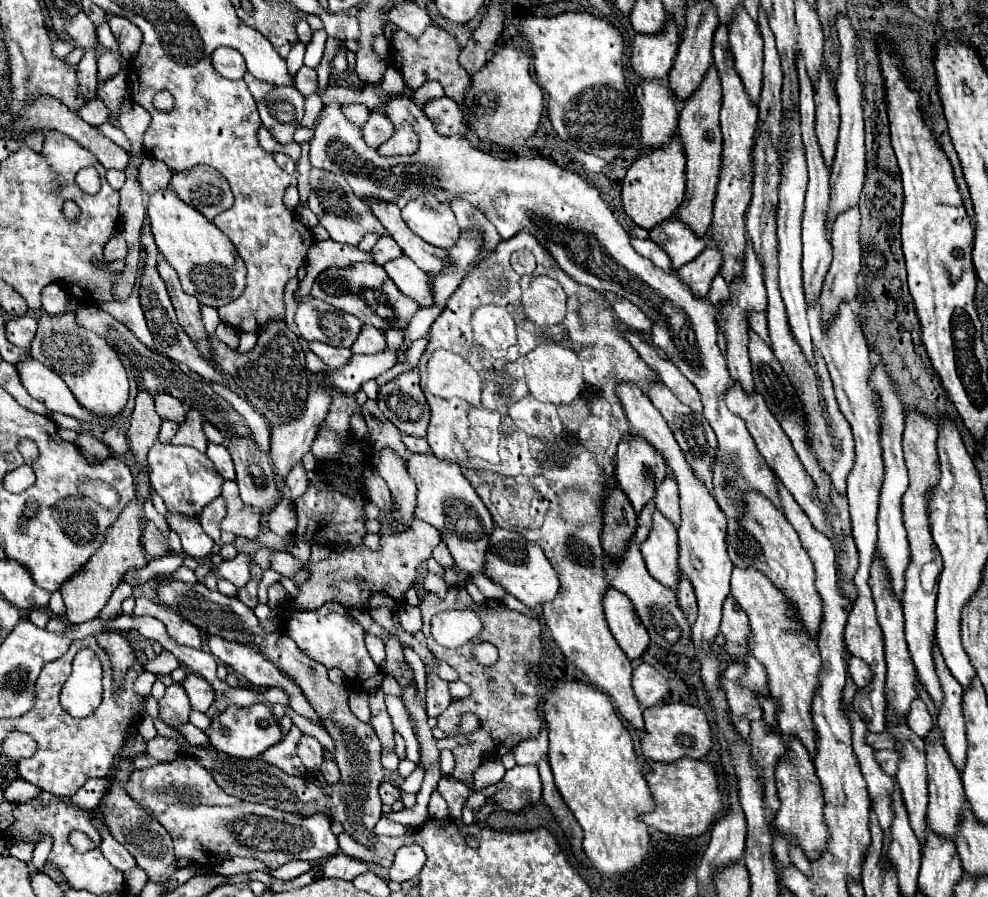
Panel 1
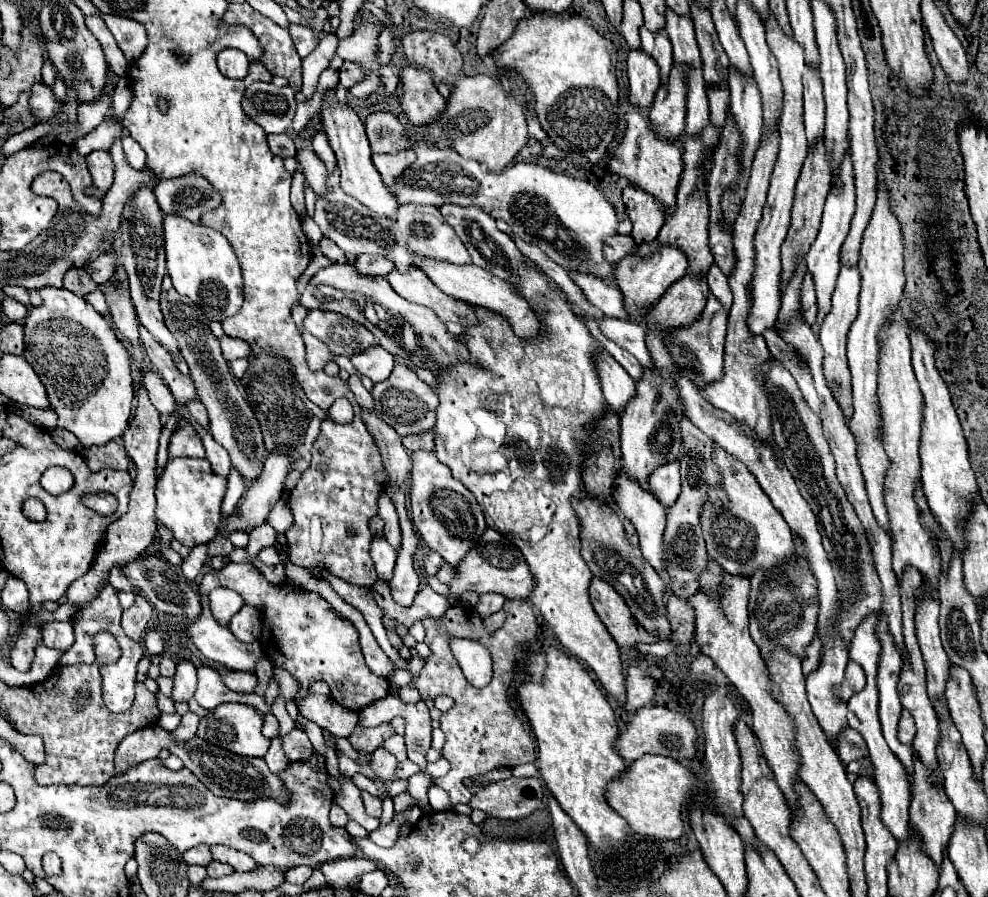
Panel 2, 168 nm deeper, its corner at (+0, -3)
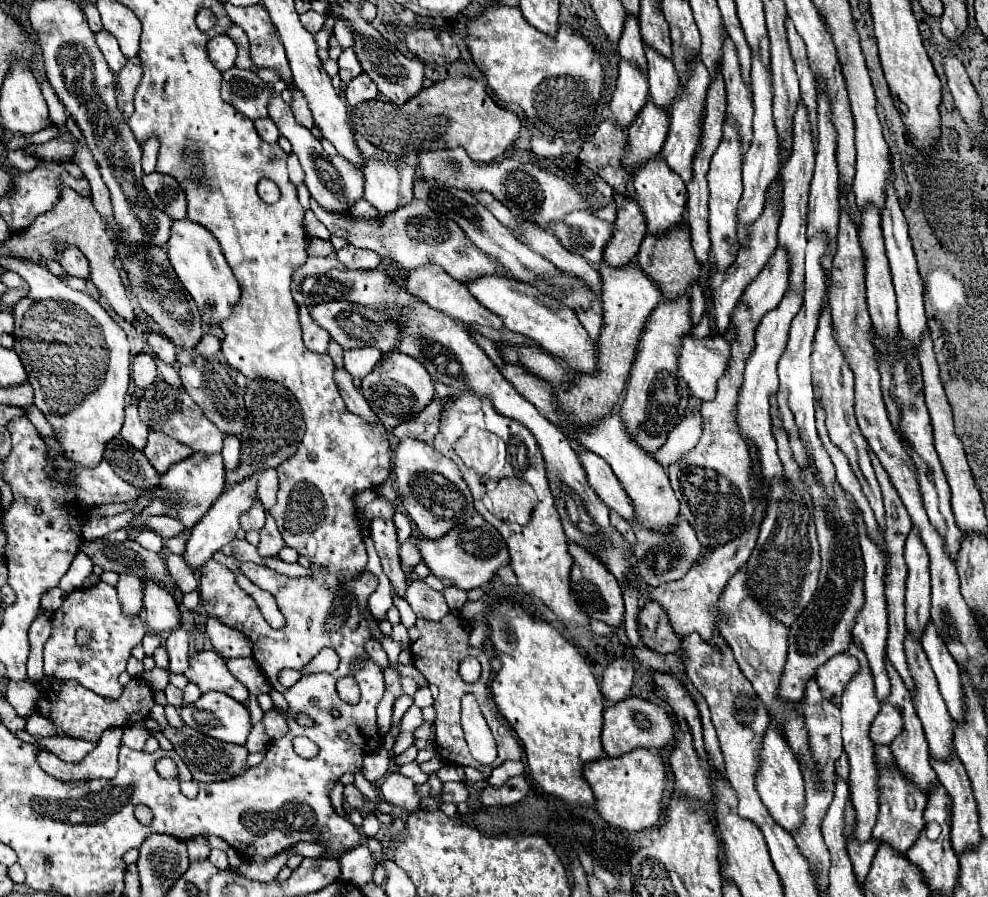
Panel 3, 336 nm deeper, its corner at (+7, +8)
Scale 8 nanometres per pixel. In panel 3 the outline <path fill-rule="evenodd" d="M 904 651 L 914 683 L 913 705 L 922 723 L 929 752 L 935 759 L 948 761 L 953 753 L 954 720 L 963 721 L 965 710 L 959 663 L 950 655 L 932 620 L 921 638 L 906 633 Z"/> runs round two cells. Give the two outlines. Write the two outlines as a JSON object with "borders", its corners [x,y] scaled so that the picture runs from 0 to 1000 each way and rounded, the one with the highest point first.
{"borders":[[[[943,691],[939,693],[930,711],[939,738],[947,753],[950,770],[957,784],[957,789],[969,805],[975,804],[976,776],[974,773],[971,739],[962,730],[953,710],[946,702]]],[[[918,705],[915,712],[915,726],[921,751],[925,761],[924,786],[927,795],[931,800],[934,809],[934,815],[940,832],[942,843],[951,848],[960,848],[965,839],[966,826],[966,803],[962,794],[957,789],[957,784],[950,770],[947,753],[943,748],[943,744],[939,738],[937,727],[930,711],[926,711],[922,706]]]]}

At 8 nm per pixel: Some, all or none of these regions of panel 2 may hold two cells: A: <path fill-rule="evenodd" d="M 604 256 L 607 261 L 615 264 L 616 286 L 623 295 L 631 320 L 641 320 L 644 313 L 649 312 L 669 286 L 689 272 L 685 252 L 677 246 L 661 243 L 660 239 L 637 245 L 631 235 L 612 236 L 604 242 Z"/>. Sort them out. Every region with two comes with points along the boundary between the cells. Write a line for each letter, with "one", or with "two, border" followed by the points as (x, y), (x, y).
A: two, border (637, 245), (634, 253), (628, 253), (615, 265)

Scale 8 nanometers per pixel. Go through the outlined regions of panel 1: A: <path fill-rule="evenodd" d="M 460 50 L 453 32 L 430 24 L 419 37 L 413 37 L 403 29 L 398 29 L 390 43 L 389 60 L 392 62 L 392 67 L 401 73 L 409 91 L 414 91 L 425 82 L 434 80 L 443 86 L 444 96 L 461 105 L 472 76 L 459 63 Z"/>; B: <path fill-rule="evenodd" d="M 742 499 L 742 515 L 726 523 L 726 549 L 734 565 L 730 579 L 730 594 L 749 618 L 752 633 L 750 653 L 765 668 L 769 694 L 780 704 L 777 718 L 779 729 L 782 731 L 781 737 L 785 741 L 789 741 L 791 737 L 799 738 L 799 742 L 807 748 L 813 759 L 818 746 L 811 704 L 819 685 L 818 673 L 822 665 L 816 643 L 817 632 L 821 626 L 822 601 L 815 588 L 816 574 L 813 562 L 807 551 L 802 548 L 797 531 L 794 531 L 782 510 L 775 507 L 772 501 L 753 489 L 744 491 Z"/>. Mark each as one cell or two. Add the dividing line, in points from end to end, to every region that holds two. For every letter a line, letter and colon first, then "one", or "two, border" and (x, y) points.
A: one
B: two, border (734, 567), (746, 569), (753, 567), (762, 572), (790, 600), (804, 628), (815, 640)

